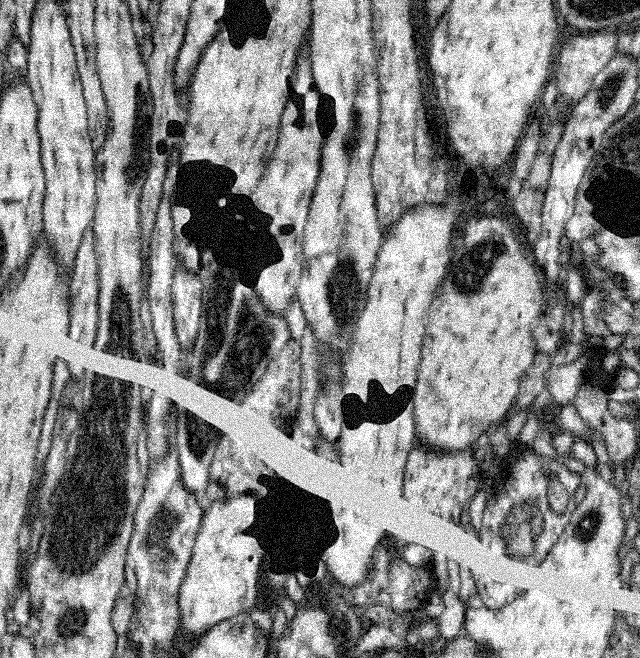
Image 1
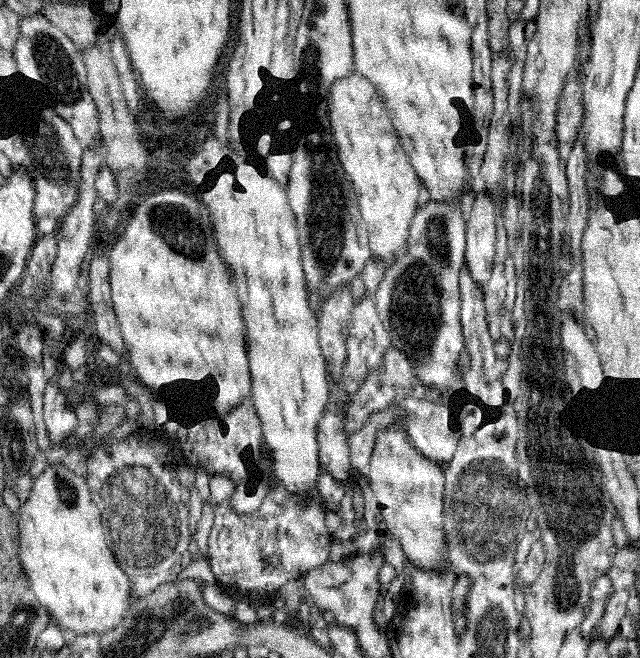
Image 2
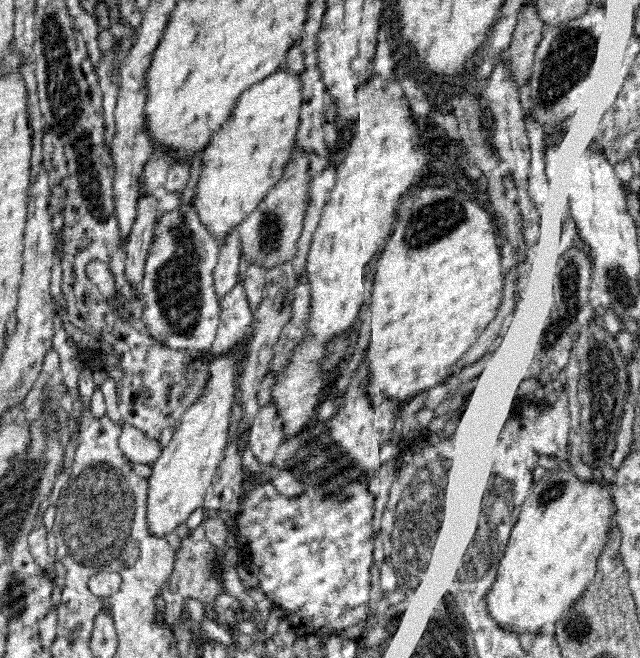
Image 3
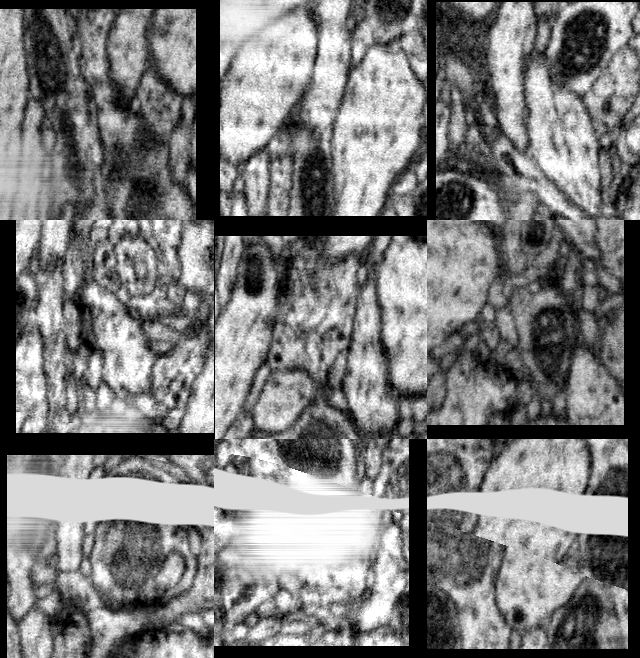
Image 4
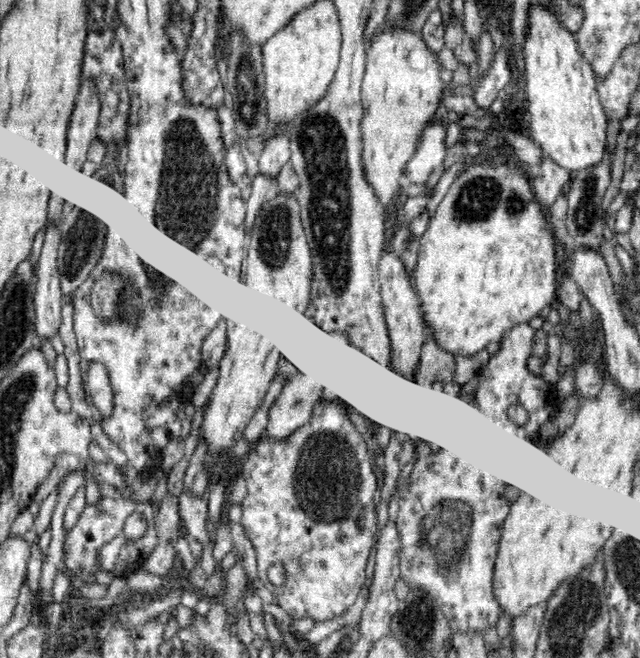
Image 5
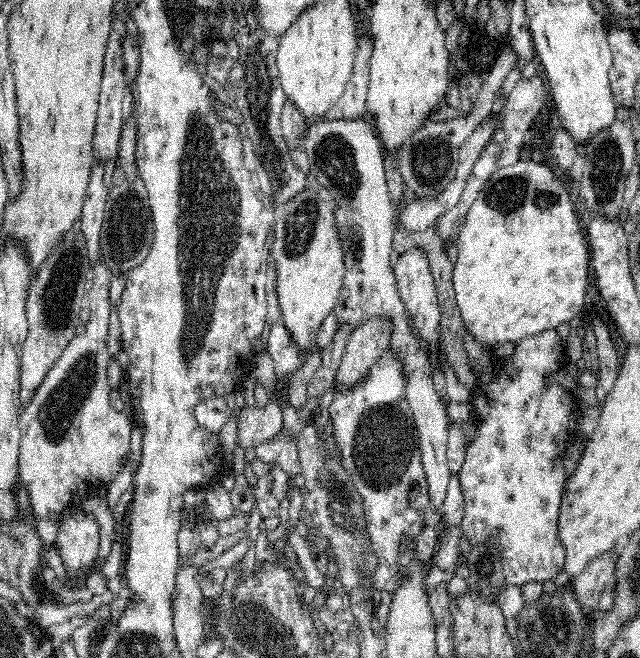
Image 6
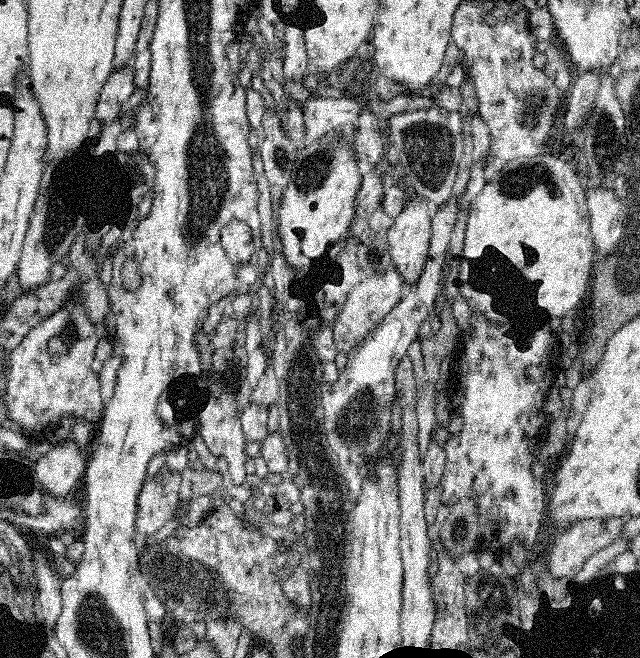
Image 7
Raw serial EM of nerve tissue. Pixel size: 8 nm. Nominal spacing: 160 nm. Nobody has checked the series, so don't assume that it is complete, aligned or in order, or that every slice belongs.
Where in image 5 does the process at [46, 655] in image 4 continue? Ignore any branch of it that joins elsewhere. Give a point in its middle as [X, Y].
[10, 565]

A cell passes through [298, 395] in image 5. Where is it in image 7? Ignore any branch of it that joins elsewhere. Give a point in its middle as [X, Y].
[368, 303]

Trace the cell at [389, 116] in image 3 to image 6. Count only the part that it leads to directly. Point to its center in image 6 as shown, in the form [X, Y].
[409, 76]

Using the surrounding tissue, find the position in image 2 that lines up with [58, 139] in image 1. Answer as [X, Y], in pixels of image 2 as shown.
[611, 138]

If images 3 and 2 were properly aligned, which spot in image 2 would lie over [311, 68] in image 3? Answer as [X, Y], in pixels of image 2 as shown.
[303, 46]

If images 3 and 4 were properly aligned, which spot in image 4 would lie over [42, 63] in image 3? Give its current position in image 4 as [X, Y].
[25, 25]

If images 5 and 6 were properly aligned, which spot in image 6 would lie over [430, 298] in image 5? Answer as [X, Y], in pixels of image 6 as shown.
[454, 309]

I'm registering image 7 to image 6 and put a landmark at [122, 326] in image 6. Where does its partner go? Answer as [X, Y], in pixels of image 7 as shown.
[111, 284]

